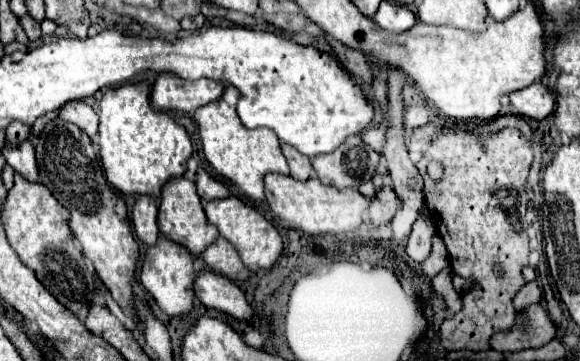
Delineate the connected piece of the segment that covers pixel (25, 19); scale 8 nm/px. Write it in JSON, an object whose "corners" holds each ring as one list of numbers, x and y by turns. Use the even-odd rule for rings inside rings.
{"corners":[[22,16,22,18,20,18,20,26,22,26,24,32,28,34,30,42,38,42,38,40,40,40,40,24,34,22,30,16]]}

